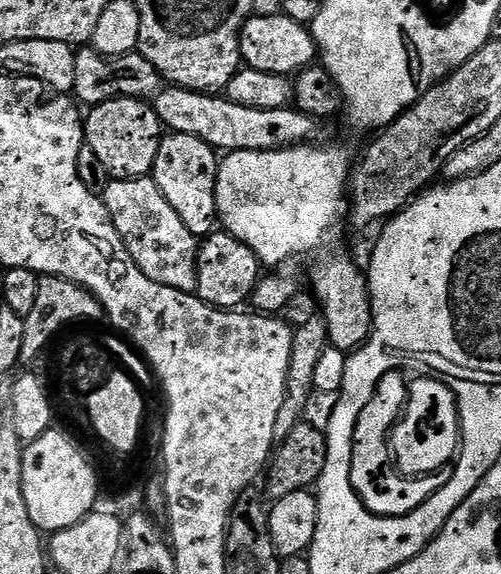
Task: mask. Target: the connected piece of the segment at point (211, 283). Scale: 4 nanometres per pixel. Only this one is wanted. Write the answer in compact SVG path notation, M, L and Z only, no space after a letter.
M222 230L212 231L211 235L202 237L195 258L197 282L195 292L199 299L214 308L235 310L246 305L255 291L255 285L261 279L261 265L253 250L237 238Z

